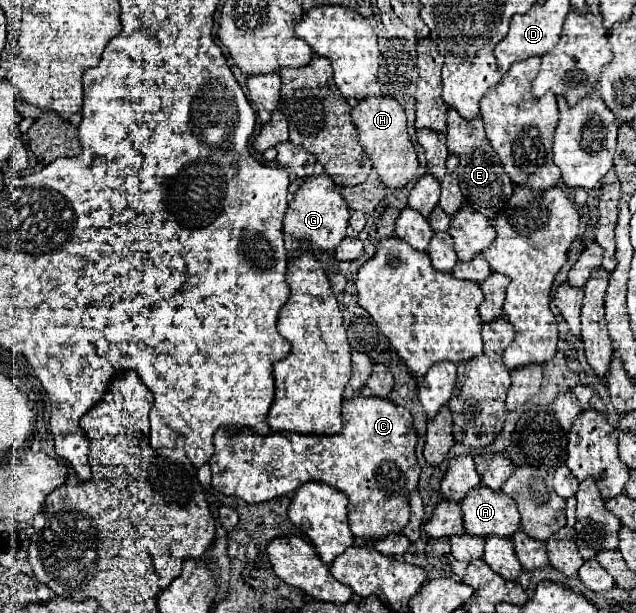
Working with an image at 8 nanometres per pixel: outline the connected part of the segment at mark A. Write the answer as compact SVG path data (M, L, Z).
M477 485L461 501L465 531L487 537L511 537L519 529L517 503L503 491L493 491L487 485Z

